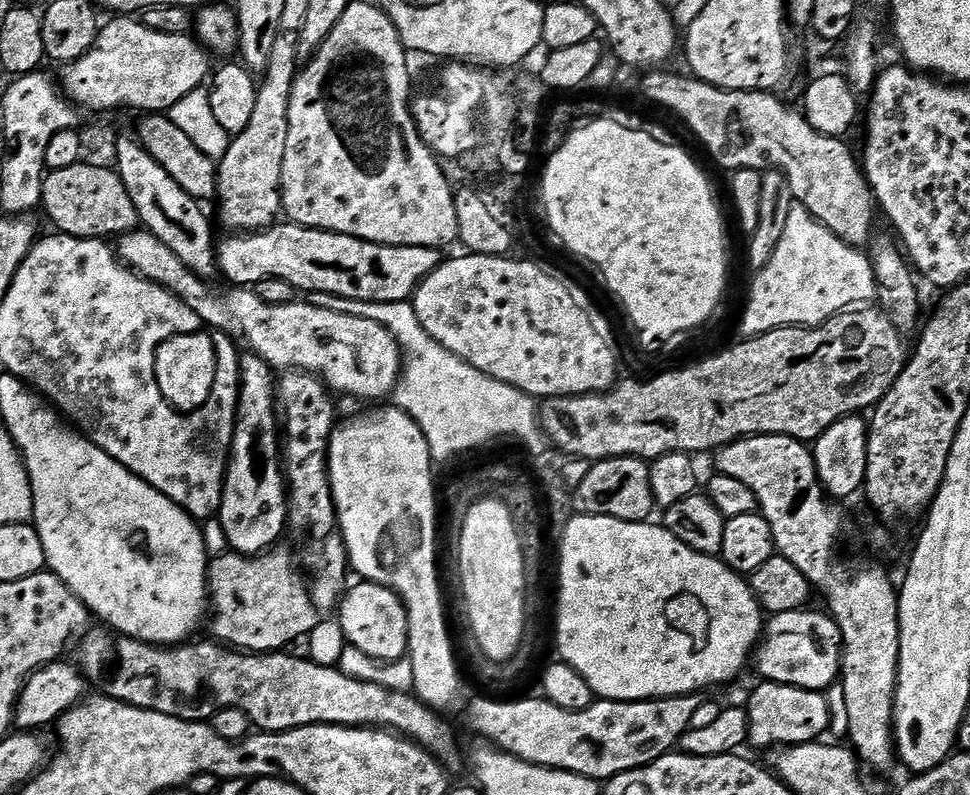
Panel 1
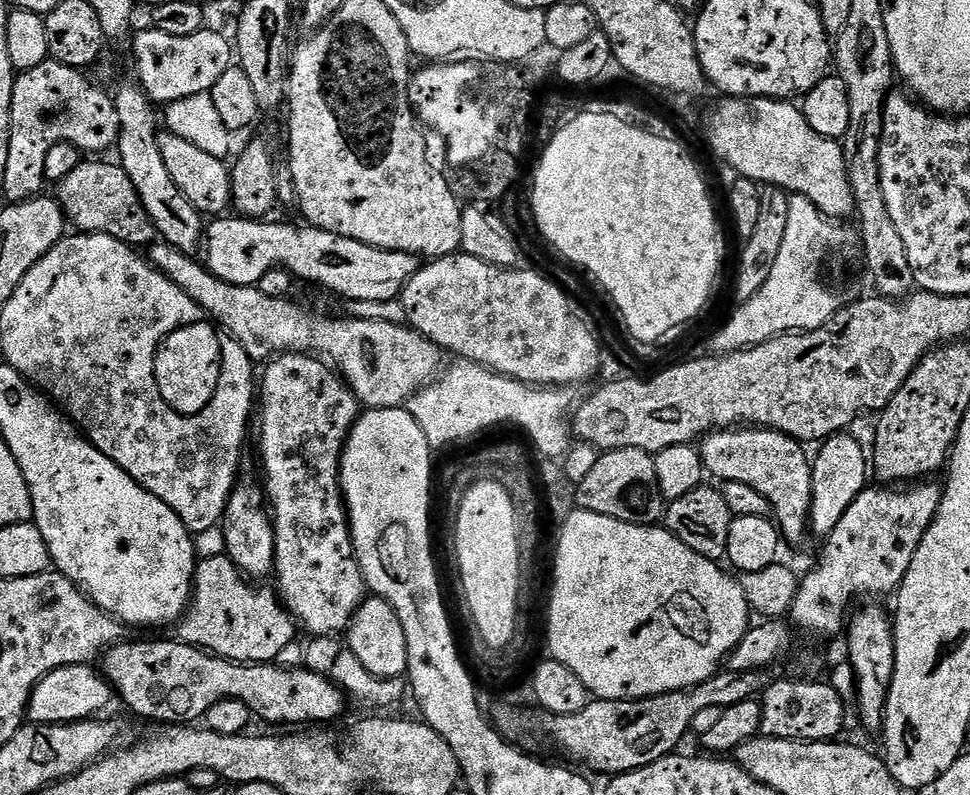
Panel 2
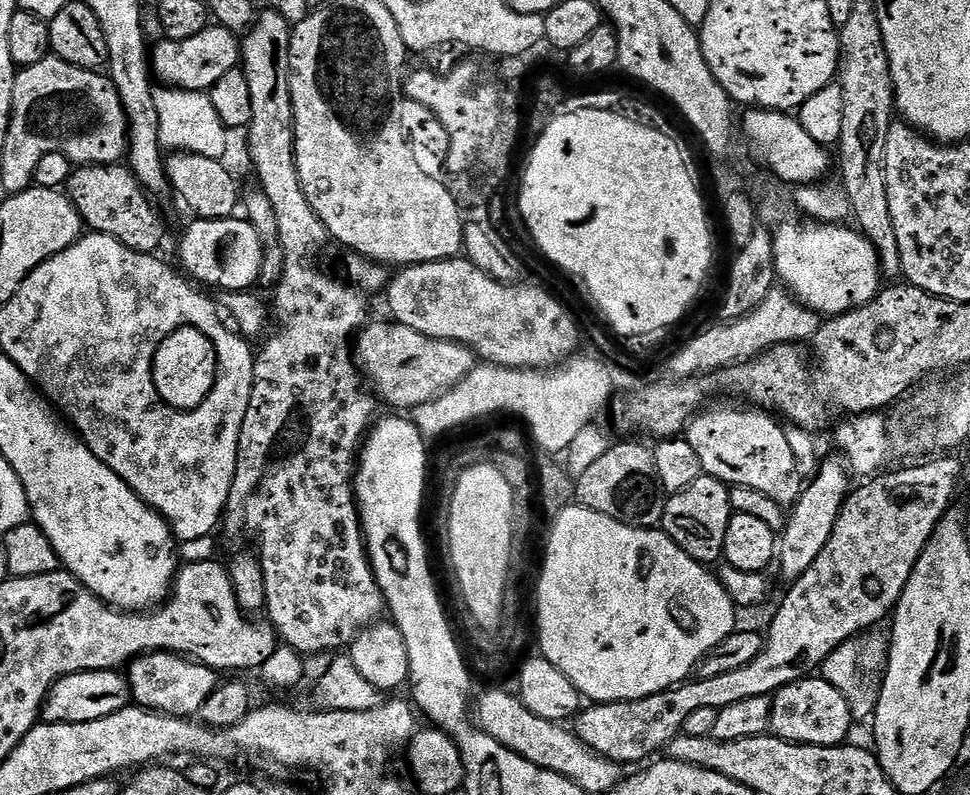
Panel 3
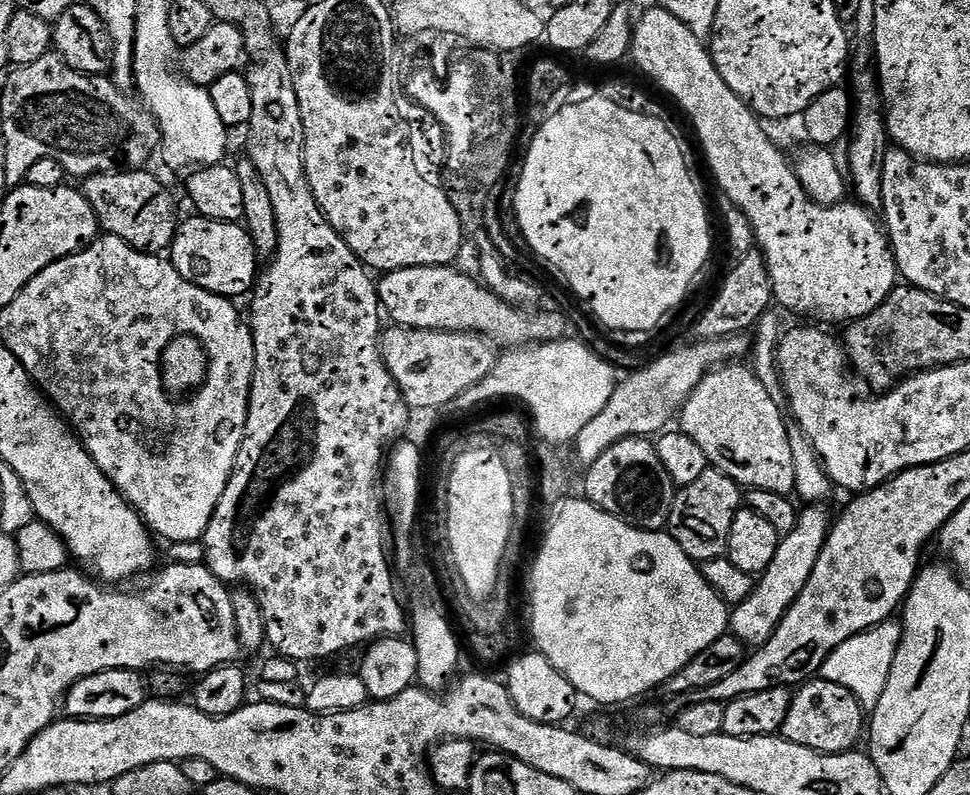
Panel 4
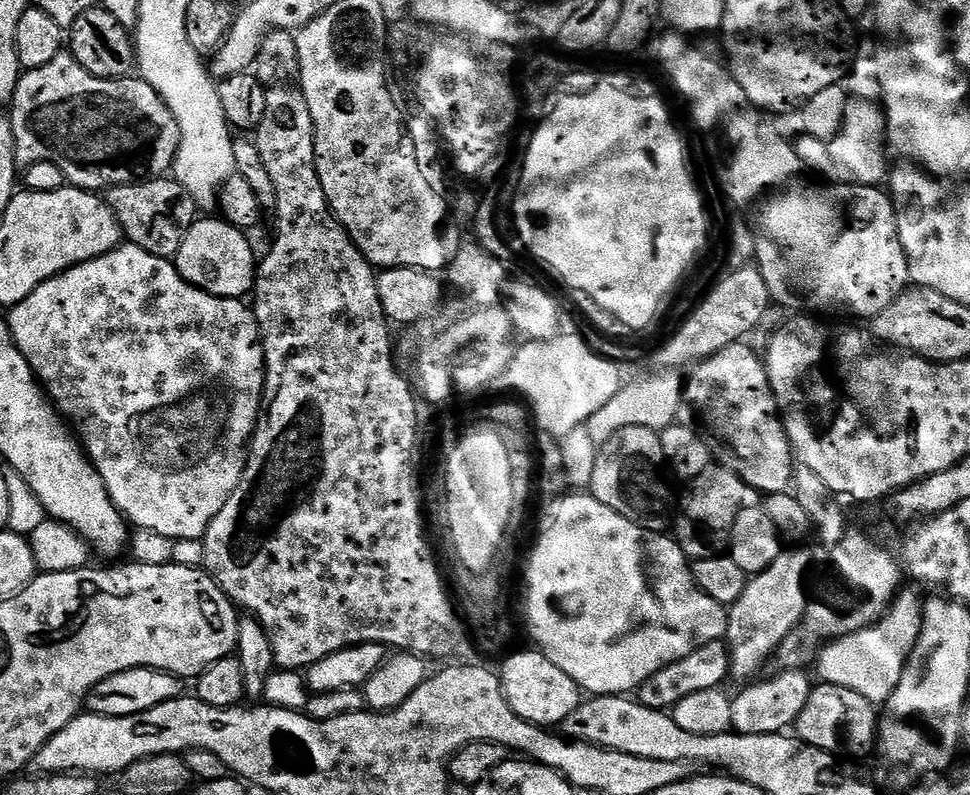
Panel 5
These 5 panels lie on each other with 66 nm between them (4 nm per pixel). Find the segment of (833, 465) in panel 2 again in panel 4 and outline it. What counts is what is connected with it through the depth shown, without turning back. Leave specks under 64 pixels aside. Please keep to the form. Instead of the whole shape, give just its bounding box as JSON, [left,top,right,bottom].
[730,505,831,647]

